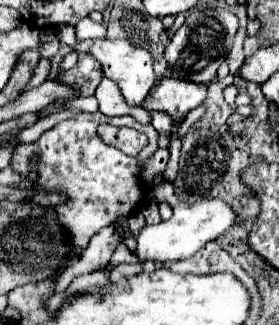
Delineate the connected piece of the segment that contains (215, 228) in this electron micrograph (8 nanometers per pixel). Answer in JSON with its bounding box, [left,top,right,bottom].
[133,179,235,265]

